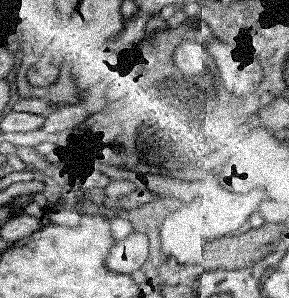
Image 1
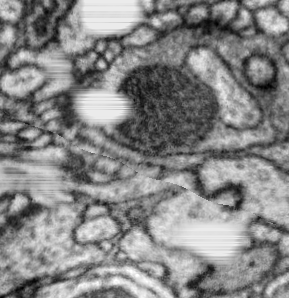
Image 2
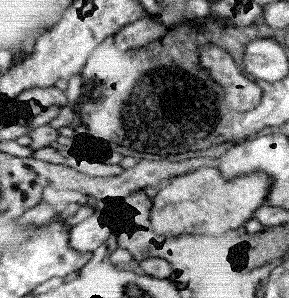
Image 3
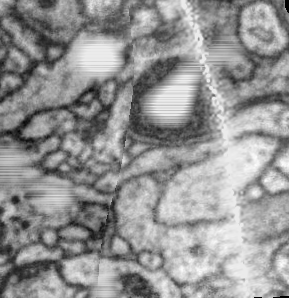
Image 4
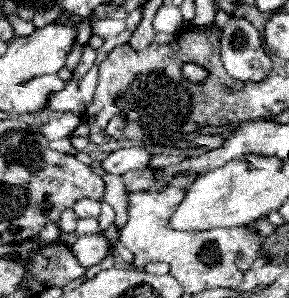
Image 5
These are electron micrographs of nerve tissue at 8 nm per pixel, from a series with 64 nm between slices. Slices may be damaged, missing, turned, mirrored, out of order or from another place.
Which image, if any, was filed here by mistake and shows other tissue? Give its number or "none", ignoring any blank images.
none

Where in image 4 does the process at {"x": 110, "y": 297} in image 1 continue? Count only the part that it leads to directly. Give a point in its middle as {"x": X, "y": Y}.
{"x": 39, "y": 288}

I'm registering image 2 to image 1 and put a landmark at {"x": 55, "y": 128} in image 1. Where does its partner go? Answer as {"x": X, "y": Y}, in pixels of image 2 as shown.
{"x": 47, "y": 91}

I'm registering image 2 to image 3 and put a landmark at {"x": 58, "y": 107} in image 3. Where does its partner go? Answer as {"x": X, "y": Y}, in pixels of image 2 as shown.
{"x": 59, "y": 86}

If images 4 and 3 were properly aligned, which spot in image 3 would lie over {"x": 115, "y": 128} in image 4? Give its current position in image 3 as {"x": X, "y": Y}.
{"x": 111, "y": 105}

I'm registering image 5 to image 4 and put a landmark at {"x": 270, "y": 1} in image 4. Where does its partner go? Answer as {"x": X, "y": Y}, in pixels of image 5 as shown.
{"x": 252, "y": 27}

